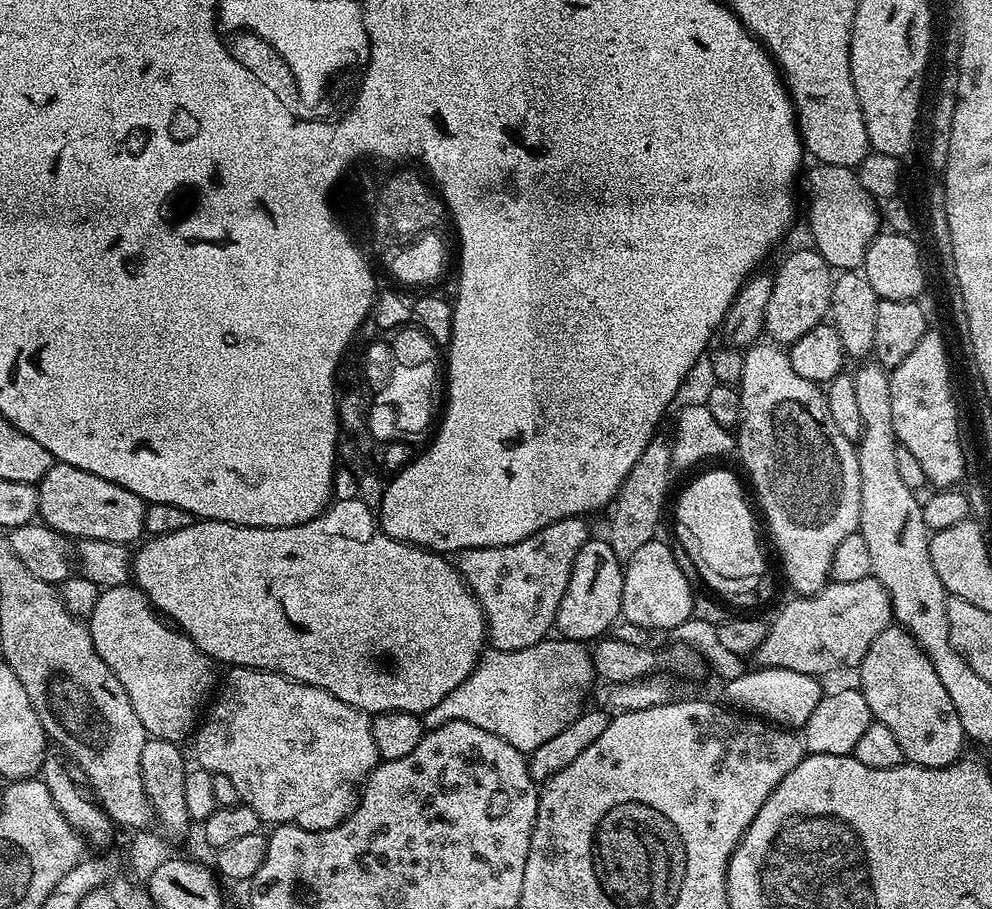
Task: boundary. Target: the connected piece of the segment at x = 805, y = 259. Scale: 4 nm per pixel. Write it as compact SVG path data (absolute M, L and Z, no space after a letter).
M807 247L790 253L772 276L764 331L781 346L791 346L795 340L802 338L802 334L806 334L806 330L814 330L814 326L825 323L829 315L834 272L815 247Z

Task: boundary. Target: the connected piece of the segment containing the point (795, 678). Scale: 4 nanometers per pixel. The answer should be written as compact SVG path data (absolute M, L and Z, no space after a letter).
M757 667L755 671L748 670L744 676L723 685L722 689L728 695L729 701L727 700L727 703L735 706L741 713L751 714L765 722L771 722L789 730L803 729L806 718L810 718L810 714L814 712L814 706L818 706L820 701L822 695L822 689L820 689L821 681L815 676L798 674L794 670L782 670L781 668Z

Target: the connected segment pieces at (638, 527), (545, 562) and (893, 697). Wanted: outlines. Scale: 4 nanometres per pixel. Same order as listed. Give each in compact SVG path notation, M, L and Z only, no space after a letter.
M662 434L653 437L646 450L642 452L630 474L624 479L620 491L612 504L610 534L606 539L620 562L625 564L634 556L639 547L655 539L656 528L662 516L662 508L670 488L670 476L674 473L671 441Z
M567 516L510 546L464 548L455 553L456 568L484 612L486 640L491 647L507 652L526 650L526 646L534 646L553 631L574 558L590 539L588 522Z
M889 626L870 642L870 650L862 658L858 669L860 693L870 706L875 723L887 726L898 746L902 746L905 761L923 768L945 768L961 759L966 745L958 710L950 702L950 694L942 686L930 658L905 628Z

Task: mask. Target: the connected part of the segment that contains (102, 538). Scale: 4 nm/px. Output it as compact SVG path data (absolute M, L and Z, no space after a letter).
M54 462L40 480L37 494L39 519L65 538L132 546L145 535L146 501L114 482L106 482L106 478L98 478L98 474L90 474L90 470Z

